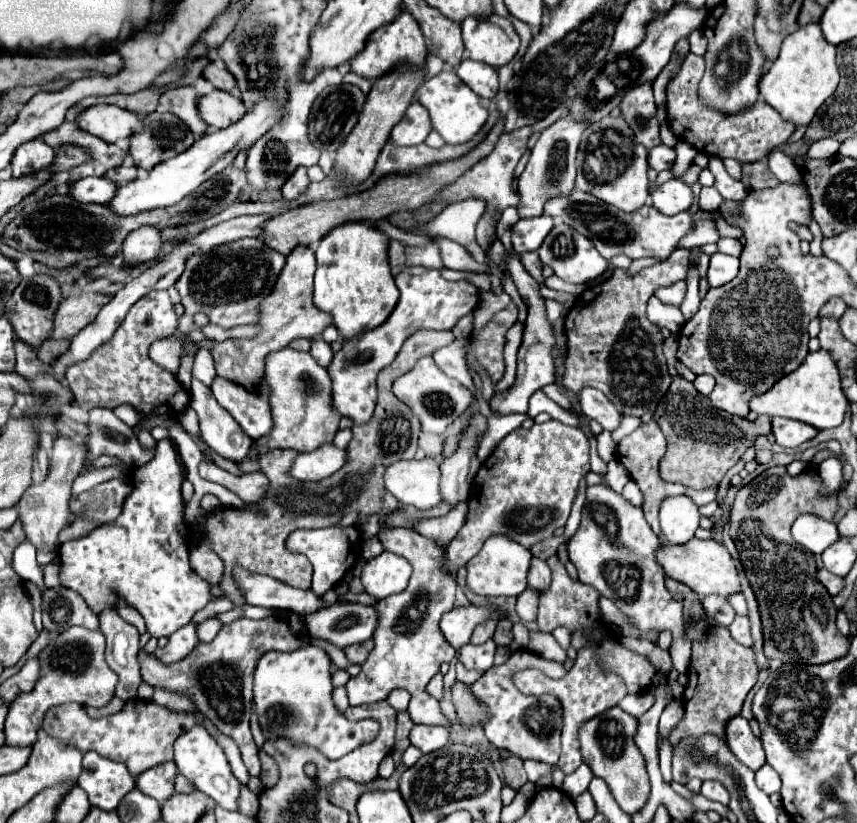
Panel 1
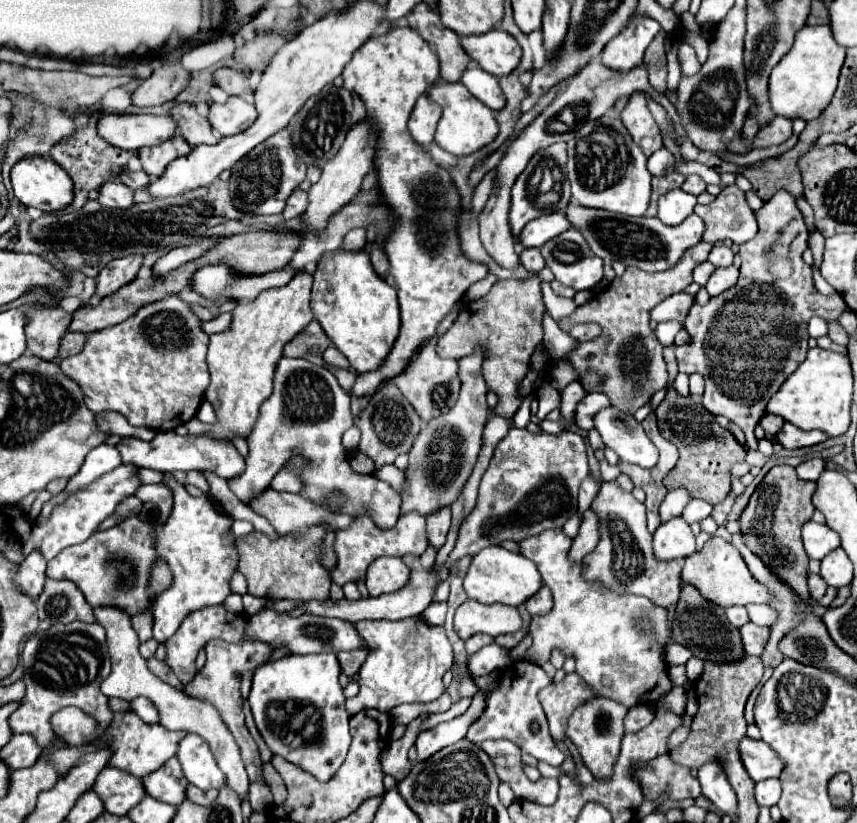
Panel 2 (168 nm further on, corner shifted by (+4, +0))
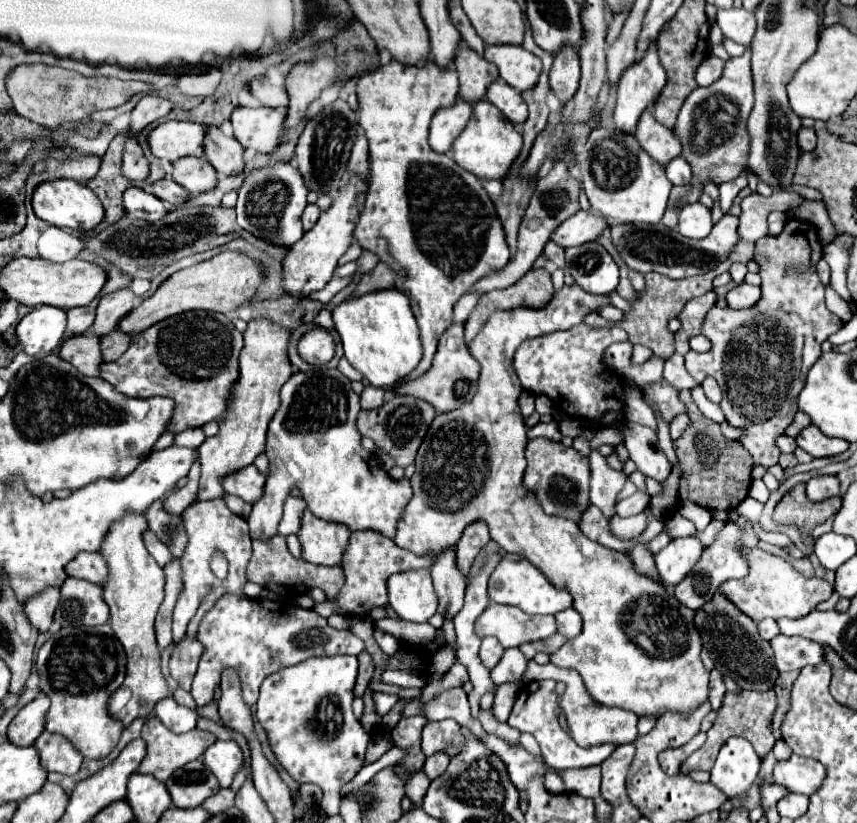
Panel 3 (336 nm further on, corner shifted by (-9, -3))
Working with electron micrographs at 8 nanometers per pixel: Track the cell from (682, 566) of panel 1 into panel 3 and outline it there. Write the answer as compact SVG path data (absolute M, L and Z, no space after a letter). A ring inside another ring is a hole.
M747 549L745 559L749 563L749 575L743 579L733 579L723 583L721 593L735 603L747 617L751 617L755 623L759 623L765 617L771 619L781 619L781 617L789 617L789 619L799 619L805 617L807 613L811 613L815 609L817 603L827 601L833 593L833 587L823 581L823 579L805 579L799 571L795 571L791 567L791 563L787 563L781 557L775 557L763 549Z

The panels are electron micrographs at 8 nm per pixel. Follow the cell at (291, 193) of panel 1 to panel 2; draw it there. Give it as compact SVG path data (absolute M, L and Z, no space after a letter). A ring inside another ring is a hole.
M298 188L298 190L294 190L294 194L290 194L290 198L288 198L288 202L286 202L286 208L284 208L282 216L284 216L286 220L290 220L290 218L302 214L302 212L306 210L306 206L308 206L308 194L306 194L304 190Z

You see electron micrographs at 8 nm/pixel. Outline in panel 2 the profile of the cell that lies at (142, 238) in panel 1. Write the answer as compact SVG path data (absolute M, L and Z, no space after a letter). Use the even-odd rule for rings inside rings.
M128 254L126 258L118 258L118 260L108 262L106 268L102 268L102 272L98 274L94 298L102 300L104 296L110 296L120 286L134 280L140 266L142 266L142 258L144 258L142 254Z

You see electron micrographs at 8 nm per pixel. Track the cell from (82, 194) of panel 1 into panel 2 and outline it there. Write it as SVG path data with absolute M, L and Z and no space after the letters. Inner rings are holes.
M106 182L98 188L96 200L110 208L130 208L134 204L134 192L122 182Z

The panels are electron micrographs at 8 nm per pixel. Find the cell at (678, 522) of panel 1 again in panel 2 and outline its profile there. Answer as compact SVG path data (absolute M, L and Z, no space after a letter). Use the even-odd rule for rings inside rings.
M682 516L660 524L654 532L654 554L658 560L680 560L696 552L694 534Z

